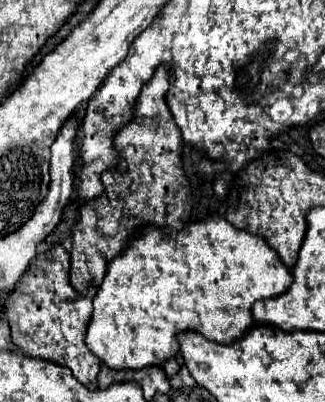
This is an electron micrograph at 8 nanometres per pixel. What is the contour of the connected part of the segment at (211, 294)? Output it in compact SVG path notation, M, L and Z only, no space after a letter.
M213 215L209 221L191 221L181 231L171 229L171 227L149 227L149 231L141 231L141 235L137 235L137 239L133 239L133 243L129 243L129 247L125 247L125 251L121 251L121 255L117 255L117 259L113 259L113 263L109 263L109 271L105 273L105 283L101 283L101 289L93 297L93 315L87 325L85 343L111 369L143 369L143 367L151 367L151 365L163 365L169 357L179 353L179 343L175 337L177 331L191 329L211 341L233 343L253 323L251 305L257 299L269 299L269 297L285 293L291 283L293 283L291 271L281 263L281 257L277 255L277 251L273 251L273 247L269 247L265 243L265 239L261 239L259 235L249 235L249 231L237 231L237 227L229 225L227 219L223 219L221 215Z

